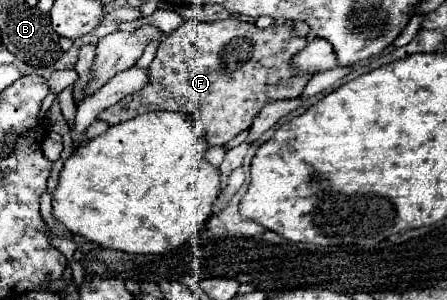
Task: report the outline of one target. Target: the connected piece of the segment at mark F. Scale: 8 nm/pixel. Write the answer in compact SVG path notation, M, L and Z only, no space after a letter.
M227 18L221 22L199 22L189 20L183 22L177 30L165 36L163 44L157 50L155 60L149 66L149 84L135 94L125 96L117 104L99 112L97 120L107 122L109 126L131 120L135 116L155 112L155 110L171 110L181 114L191 114L203 128L203 138L209 146L225 146L239 132L249 130L253 118L261 112L261 108L275 100L291 100L301 96L307 82L315 72L299 72L293 68L293 56L299 54L307 46L305 36L295 36L293 26L289 24L271 24L269 28L257 28L255 24L241 22L235 18Z

